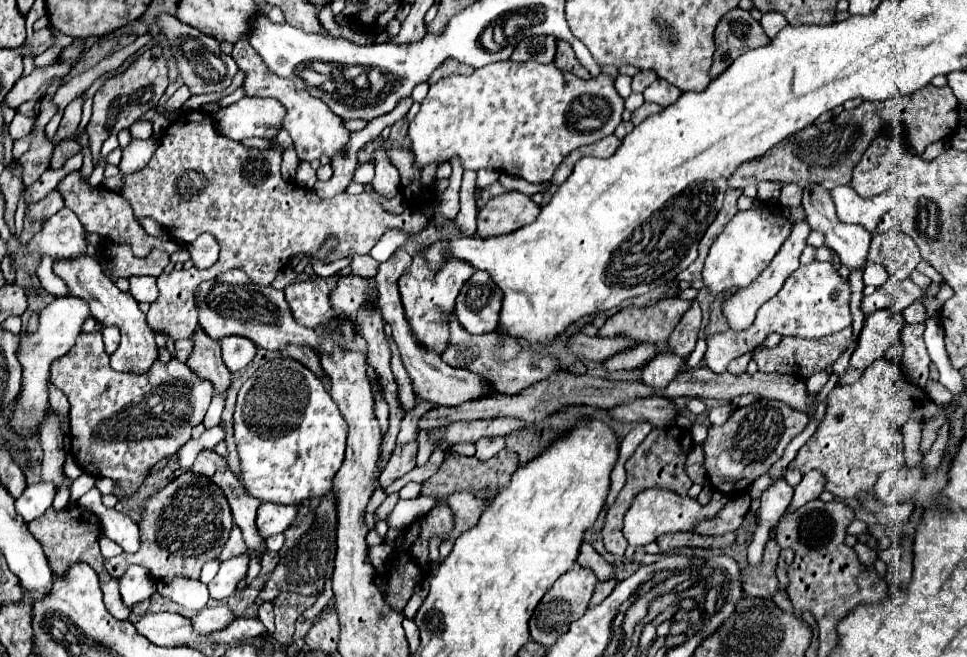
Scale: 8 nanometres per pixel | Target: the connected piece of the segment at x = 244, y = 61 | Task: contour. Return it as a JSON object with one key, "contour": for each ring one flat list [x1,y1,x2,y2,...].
{"contour":[[247,40,239,42,233,46,233,60,237,62,239,70,245,72,245,80,243,80,243,88,245,88,245,96,255,96,255,98,275,98,285,106,285,120,283,120,283,128,289,132,289,136,293,138,295,150,299,160,317,160,319,156,327,154,329,158,333,154,337,154,349,140,351,132,345,128,343,120,335,114,331,114,329,106,323,104,323,100,317,100,313,96,309,96,307,90,299,90,289,78,281,78,275,76,259,58,259,54,255,54,255,50,251,48,251,44]]}

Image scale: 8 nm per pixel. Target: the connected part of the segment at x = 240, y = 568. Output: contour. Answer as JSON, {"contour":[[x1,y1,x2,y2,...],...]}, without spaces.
{"contour":[[241,554,241,556,235,556,235,558,221,562,217,576,207,584,209,596,213,600,229,598,235,592,237,582,247,574,247,564,249,564,247,554]]}

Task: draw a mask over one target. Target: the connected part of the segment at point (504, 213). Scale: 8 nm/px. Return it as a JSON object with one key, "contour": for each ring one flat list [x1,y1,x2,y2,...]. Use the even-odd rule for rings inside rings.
{"contour":[[507,192,491,198,477,214,479,238,503,236,535,222,539,206,521,192]]}

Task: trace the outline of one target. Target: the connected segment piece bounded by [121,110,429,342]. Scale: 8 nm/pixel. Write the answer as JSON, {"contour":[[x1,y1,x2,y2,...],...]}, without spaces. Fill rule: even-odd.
{"contour":[[185,110,167,128,149,164,125,176,121,196,129,200,137,218,151,216,183,242,193,242,199,234,209,232,221,244,221,254,213,268,203,272,195,267,169,274,163,272,157,278,159,298,147,312,147,324,153,332,169,336,173,342,189,338,197,328,197,308,193,302,197,286,231,268,241,268,255,284,269,286,293,256,315,256,329,236,337,238,337,246,323,258,323,264,355,254,369,254,377,240,391,228,415,236,429,222,417,208,407,208,399,216,389,214,367,192,359,196,337,194,321,200,311,190,285,182,279,168,281,154,277,150,251,150,235,140,223,138,217,134,209,114]]}

